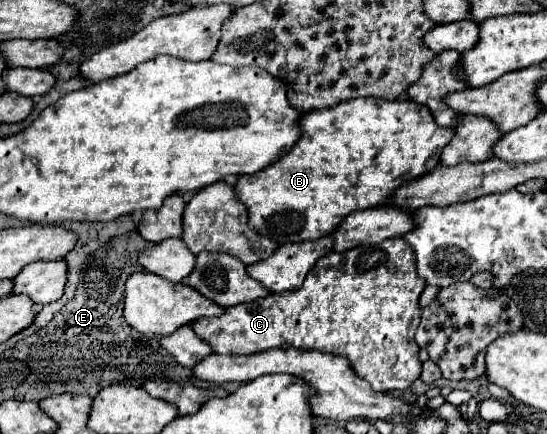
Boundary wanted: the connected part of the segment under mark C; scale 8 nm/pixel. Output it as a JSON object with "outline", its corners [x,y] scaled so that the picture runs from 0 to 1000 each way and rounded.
{"outline":[[[713,548],[680,567],[651,567],[636,581],[603,581],[563,627],[552,664],[413,710],[406,728],[369,733],[355,742],[351,756],[388,797],[395,816],[468,816],[494,802],[548,802],[629,816],[651,862],[673,876],[684,899],[739,899],[753,889],[771,857],[771,834],[764,825],[768,802],[757,783],[757,765],[768,747],[771,714],[764,691],[775,664],[779,654],[761,627],[761,585],[753,571],[742,576],[739,548]]]}

